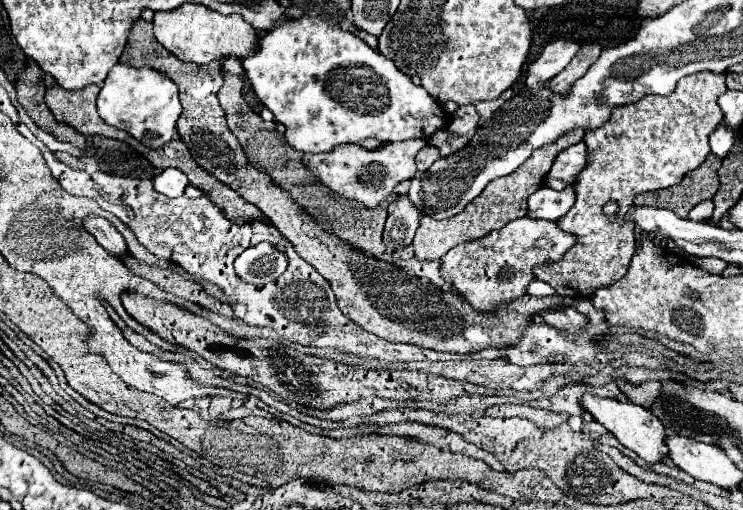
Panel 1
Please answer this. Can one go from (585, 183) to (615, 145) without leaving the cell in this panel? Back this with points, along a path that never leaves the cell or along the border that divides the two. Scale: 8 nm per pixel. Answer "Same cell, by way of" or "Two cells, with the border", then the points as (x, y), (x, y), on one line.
Same cell, by way of (601, 154)

